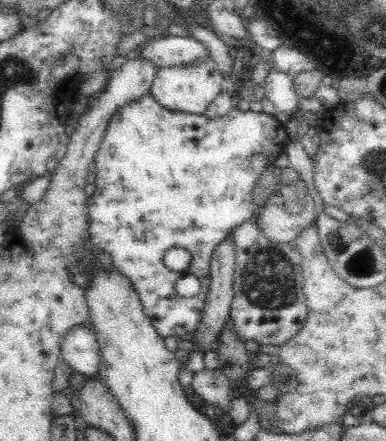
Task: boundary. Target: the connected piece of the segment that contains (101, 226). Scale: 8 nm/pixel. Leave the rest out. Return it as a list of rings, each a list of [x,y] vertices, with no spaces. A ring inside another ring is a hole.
[[[145,94],[143,98],[139,98],[137,102],[131,102],[120,108],[109,121],[109,126],[102,136],[100,147],[94,156],[96,170],[93,172],[91,179],[94,183],[95,190],[91,196],[87,198],[87,221],[89,221],[90,240],[92,244],[104,250],[112,258],[112,266],[120,270],[131,282],[135,291],[139,294],[141,303],[143,303],[143,311],[149,316],[153,322],[153,327],[161,338],[179,337],[187,334],[194,334],[201,328],[201,322],[205,314],[205,302],[207,302],[210,287],[210,260],[212,259],[215,246],[219,242],[231,234],[231,230],[237,228],[242,222],[252,220],[257,207],[253,204],[252,190],[255,188],[261,173],[265,168],[273,163],[273,161],[285,150],[289,137],[285,132],[283,125],[275,118],[267,113],[257,113],[253,111],[241,111],[238,108],[231,109],[228,113],[214,119],[208,119],[205,115],[191,115],[187,113],[173,113],[163,106],[159,105],[153,96]],[[170,248],[185,248],[191,254],[191,266],[185,272],[175,272],[169,270],[163,264],[163,254]],[[186,274],[193,274],[201,281],[201,290],[197,296],[193,298],[181,298],[175,291],[175,283],[177,279]]]

